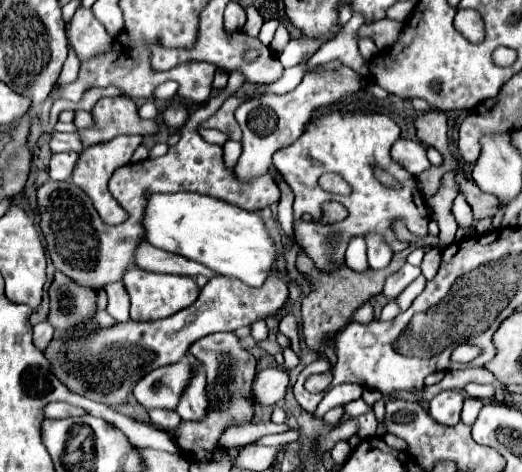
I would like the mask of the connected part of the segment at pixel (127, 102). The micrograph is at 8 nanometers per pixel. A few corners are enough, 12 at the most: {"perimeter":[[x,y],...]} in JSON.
{"perimeter":[[128,96],[102,98],[96,124],[78,130],[92,146],[120,134],[154,134],[158,120],[142,120]]}

